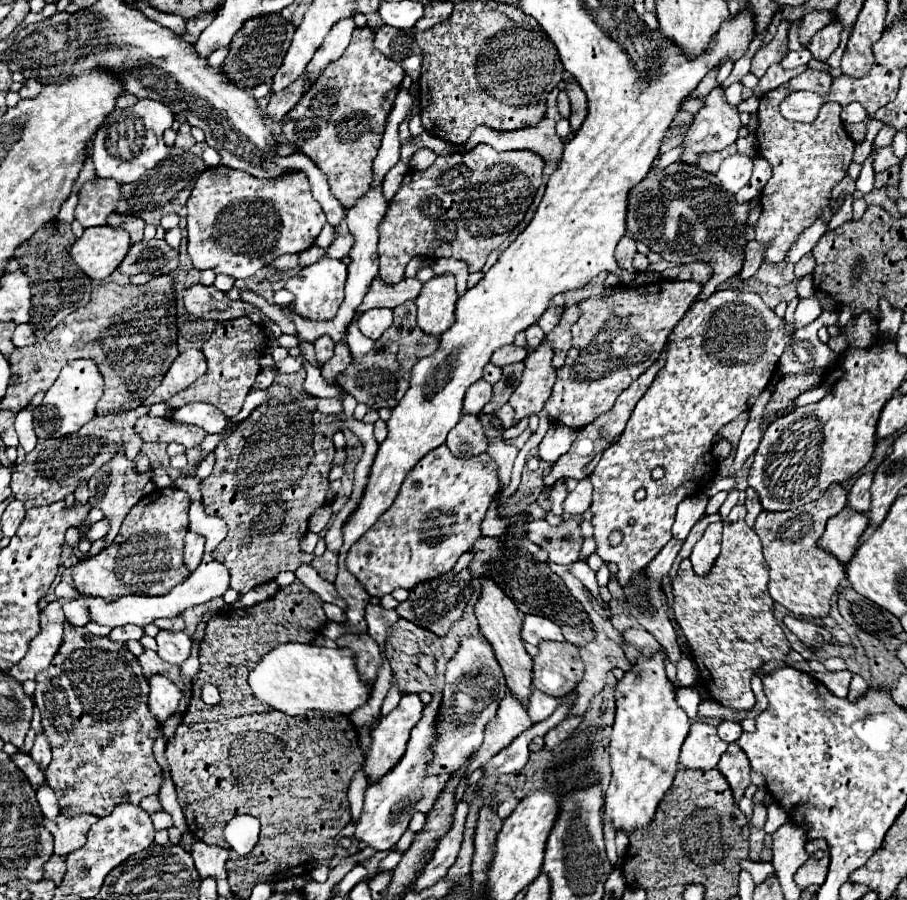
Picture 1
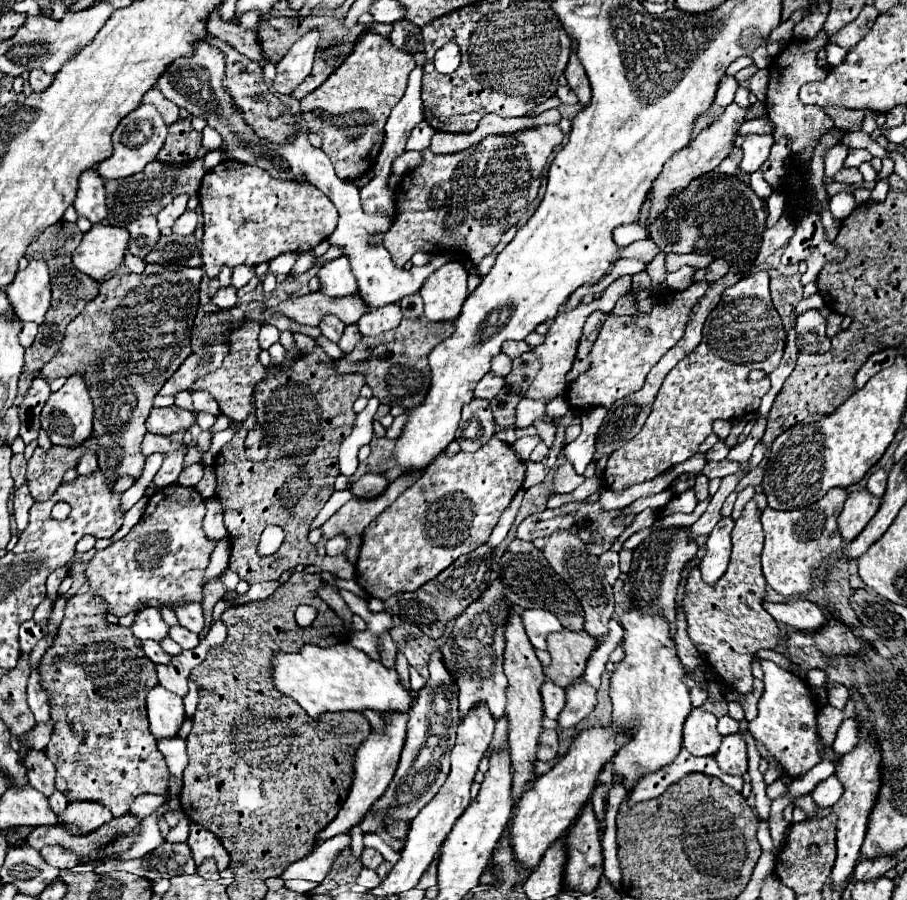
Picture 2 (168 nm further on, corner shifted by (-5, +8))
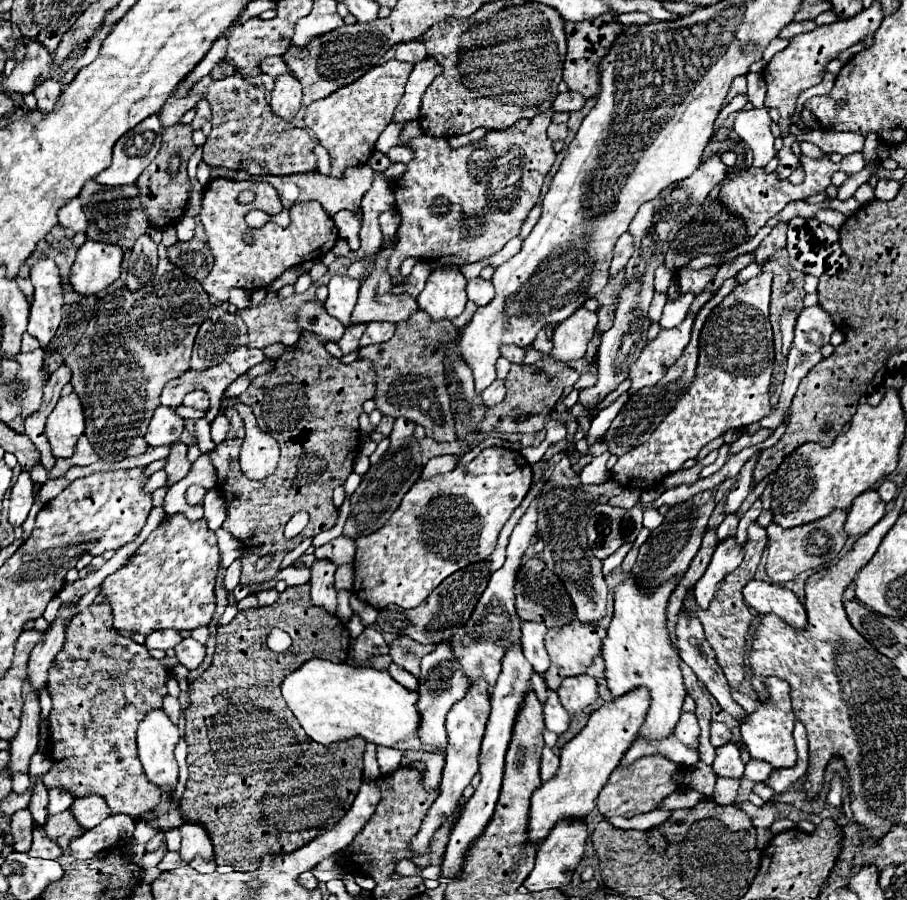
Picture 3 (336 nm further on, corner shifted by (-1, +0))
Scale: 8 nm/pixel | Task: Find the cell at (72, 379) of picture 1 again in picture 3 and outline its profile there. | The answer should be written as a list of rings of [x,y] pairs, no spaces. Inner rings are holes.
[[[62,396],[48,416],[46,436],[56,458],[70,458],[78,438],[84,434],[84,412],[78,396]]]

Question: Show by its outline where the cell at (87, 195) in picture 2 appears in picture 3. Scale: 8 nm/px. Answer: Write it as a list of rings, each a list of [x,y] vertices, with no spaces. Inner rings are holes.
[[[78,198],[70,200],[64,208],[60,208],[58,218],[60,218],[60,226],[70,228],[74,232],[86,232],[86,228],[88,228],[86,216],[82,212],[82,204],[80,204]]]

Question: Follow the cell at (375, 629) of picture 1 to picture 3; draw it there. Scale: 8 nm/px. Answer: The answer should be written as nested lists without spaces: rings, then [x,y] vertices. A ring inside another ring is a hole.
[[[368,744],[366,754],[364,754],[362,780],[376,780],[378,776],[380,776],[380,770],[378,770],[378,764],[376,764],[376,744]]]

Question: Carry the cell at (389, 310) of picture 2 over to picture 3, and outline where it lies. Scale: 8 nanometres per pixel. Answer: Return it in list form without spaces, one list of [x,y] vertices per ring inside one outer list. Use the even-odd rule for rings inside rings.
[[[370,322],[362,340],[360,340],[360,346],[386,342],[394,336],[394,330],[396,330],[396,324],[392,324],[392,322]]]

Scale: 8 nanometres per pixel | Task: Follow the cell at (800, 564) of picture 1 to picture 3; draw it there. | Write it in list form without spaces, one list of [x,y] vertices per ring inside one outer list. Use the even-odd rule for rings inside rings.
[[[834,510],[824,520],[804,524],[798,528],[790,528],[790,530],[780,528],[778,524],[770,524],[766,528],[768,540],[770,540],[766,572],[768,572],[770,580],[774,584],[784,584],[788,580],[794,580],[798,574],[810,570],[810,568],[818,568],[818,566],[830,562],[830,556],[834,556],[834,560],[836,560],[840,550],[844,548],[844,544],[848,540],[848,534],[844,532],[844,524],[846,524],[846,512],[844,510]]]

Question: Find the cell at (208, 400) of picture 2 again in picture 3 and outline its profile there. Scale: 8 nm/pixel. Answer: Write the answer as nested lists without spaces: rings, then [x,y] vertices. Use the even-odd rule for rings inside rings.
[[[196,388],[194,392],[188,392],[186,398],[184,398],[184,406],[190,406],[190,408],[202,408],[202,410],[208,410],[210,408],[210,402],[208,402],[208,394],[200,388]]]

